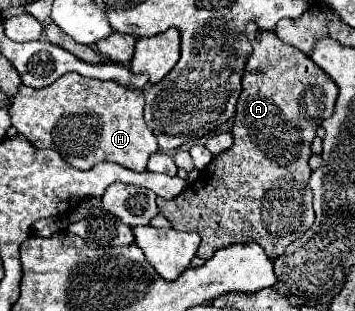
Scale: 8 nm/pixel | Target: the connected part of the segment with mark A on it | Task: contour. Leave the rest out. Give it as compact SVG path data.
M250 22L250 24L246 26L246 34L248 34L248 40L250 40L250 44L252 44L252 56L250 56L250 60L246 62L246 72L244 72L244 78L242 78L242 94L240 94L240 98L238 98L236 116L234 116L234 126L232 126L232 130L230 130L230 134L232 134L232 138L234 138L234 146L230 146L230 150L226 150L226 152L214 156L212 162L204 168L204 178L202 178L202 174L200 174L200 178L198 178L194 184L190 184L180 196L176 196L176 198L172 198L172 200L164 200L164 198L158 198L158 200L156 200L156 202L158 202L158 208L160 208L160 214L170 220L170 224L172 224L174 230L180 230L180 232L190 232L190 230L192 230L192 232L198 232L198 234L202 236L200 248L198 248L198 252L196 252L202 260L210 260L212 254L214 254L216 250L220 250L220 248L226 248L226 246L232 246L232 244L242 244L242 242L258 242L258 244L266 250L266 254L268 254L272 260L276 260L276 258L284 252L284 248L286 248L288 244L292 244L294 240L298 240L298 238L312 226L312 222L314 222L312 190L310 190L310 184L308 184L308 178L310 178L310 172L312 172L310 166L308 166L308 158L310 158L310 154L312 154L312 152L310 152L310 144L312 144L312 140L314 140L314 136L316 136L316 126L318 126L324 118L330 118L330 114L334 112L334 104L336 104L336 96L338 96L338 87L325 72L322 72L322 70L310 60L310 56L302 54L302 52L300 52L298 48L294 48L294 46L288 46L288 44L280 42L274 32L258 30L256 24Z

